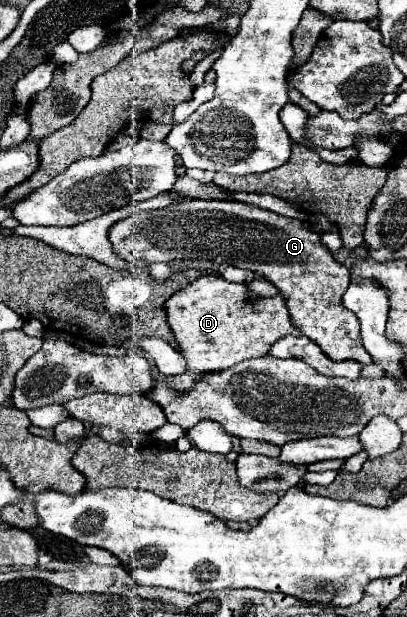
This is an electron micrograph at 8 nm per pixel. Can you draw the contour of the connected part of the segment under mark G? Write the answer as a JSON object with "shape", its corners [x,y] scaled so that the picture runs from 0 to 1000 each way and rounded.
{"shape":[[[447,324],[442,331],[334,344],[290,357],[265,373],[265,389],[295,418],[378,425],[423,421],[521,421],[531,428],[570,428],[614,434],[658,451],[698,480],[717,522],[762,545],[791,571],[816,583],[875,583],[914,590],[899,571],[885,528],[870,509],[840,496],[840,476],[860,460],[860,438],[830,428],[816,408],[791,399],[786,376],[767,370],[767,357],[703,353],[634,334],[570,324]]]}

